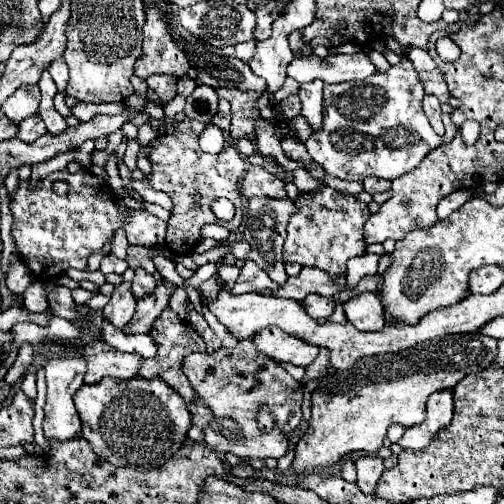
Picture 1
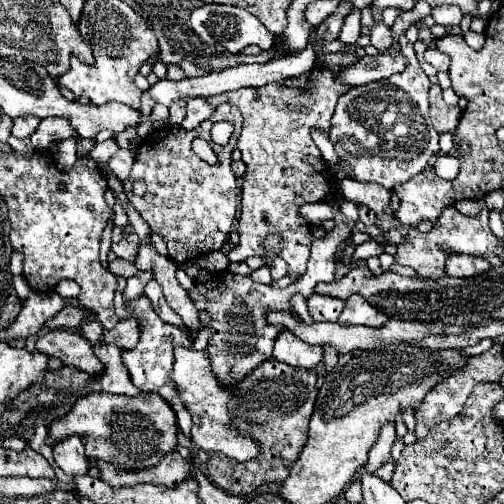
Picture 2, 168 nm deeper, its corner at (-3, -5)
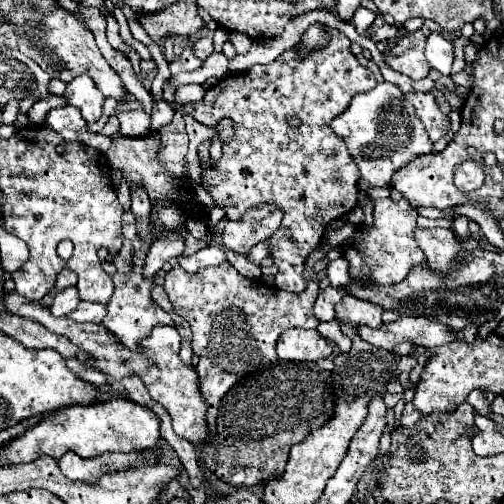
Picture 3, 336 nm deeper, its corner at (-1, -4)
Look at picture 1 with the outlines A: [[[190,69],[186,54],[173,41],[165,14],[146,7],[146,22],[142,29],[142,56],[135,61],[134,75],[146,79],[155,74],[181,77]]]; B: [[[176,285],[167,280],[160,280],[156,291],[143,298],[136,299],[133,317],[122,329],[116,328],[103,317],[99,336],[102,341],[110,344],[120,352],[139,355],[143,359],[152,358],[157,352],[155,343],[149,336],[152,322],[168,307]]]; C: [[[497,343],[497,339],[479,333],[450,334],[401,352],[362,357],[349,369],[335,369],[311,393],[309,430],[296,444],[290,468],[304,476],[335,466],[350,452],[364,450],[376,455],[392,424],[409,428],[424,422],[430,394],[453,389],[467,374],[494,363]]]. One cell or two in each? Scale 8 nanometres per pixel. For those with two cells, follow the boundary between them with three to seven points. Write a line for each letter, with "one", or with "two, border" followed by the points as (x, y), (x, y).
A: one
B: two, border (122, 328), (126, 333), (131, 334), (148, 333)
C: one

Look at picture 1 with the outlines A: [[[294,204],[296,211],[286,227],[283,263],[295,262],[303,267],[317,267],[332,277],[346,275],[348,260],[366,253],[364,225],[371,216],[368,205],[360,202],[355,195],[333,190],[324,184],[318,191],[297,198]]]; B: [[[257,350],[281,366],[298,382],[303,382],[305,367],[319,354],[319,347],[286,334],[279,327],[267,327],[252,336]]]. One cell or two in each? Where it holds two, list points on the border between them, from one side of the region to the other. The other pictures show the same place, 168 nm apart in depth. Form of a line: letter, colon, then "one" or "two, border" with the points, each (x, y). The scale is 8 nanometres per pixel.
A: one
B: two, border (275, 361), (278, 359), (289, 361), (303, 368)

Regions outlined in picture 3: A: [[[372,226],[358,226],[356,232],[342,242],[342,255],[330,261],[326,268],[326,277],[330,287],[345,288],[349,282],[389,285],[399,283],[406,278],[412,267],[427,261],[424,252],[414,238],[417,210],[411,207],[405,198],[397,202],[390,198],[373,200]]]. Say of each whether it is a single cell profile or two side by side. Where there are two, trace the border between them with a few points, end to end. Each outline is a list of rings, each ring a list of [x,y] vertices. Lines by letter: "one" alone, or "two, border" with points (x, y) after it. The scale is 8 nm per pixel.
A: two, border (341, 256), (347, 261), (347, 274), (350, 281)

